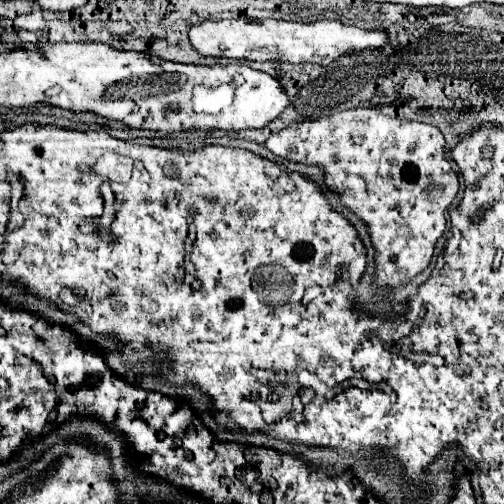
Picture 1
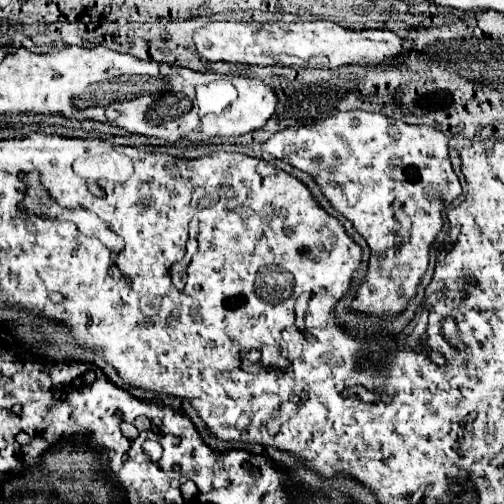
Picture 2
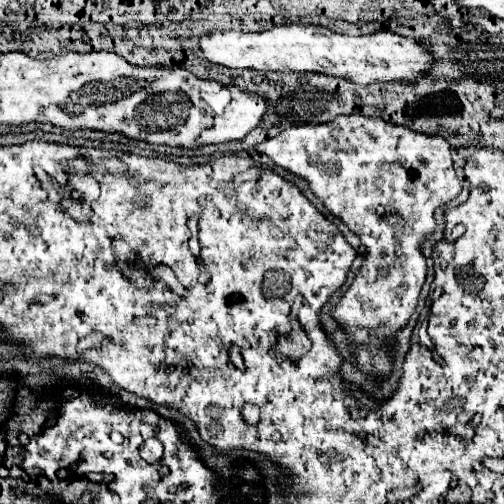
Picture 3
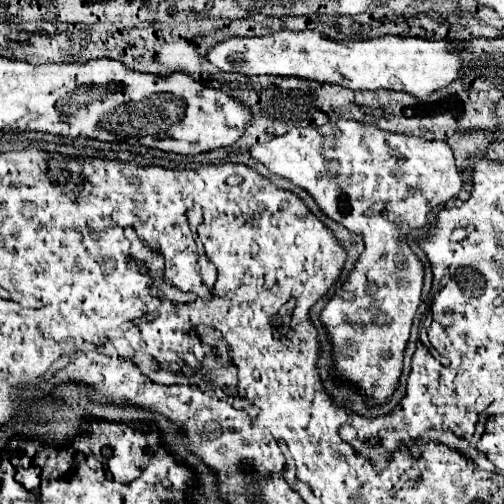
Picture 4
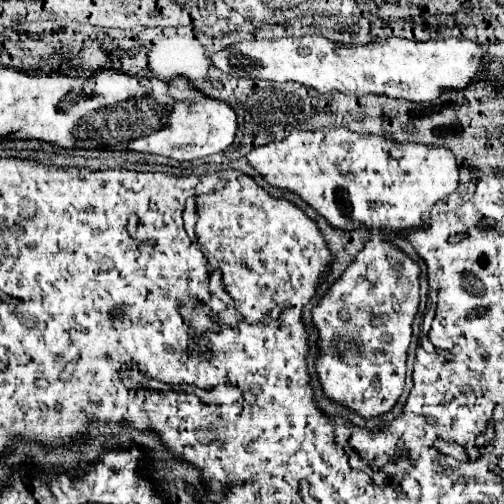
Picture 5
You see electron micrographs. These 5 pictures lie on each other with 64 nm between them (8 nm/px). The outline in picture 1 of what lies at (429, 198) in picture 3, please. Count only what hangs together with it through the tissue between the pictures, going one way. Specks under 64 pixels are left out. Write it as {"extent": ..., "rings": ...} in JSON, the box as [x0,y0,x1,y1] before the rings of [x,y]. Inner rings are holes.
{"extent":[266,108,458,288],"rings":[[[354,108],[316,120],[292,122],[270,136],[266,148],[282,158],[324,168],[326,184],[340,192],[344,206],[354,210],[370,226],[370,236],[376,248],[376,284],[392,288],[402,286],[430,264],[434,246],[446,228],[444,214],[458,192],[458,176],[444,156],[444,138],[438,128],[392,118],[374,108]]]}

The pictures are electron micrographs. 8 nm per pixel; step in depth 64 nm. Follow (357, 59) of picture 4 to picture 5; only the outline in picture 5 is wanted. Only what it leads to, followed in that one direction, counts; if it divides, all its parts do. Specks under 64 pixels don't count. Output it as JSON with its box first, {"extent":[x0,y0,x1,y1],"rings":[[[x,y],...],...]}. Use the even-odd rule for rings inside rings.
{"extent":[212,36,484,102],"rings":[[[286,36],[276,40],[238,42],[216,54],[212,64],[224,74],[262,78],[274,82],[298,82],[318,92],[344,92],[344,94],[386,94],[388,98],[404,98],[412,102],[436,100],[444,90],[466,88],[482,64],[484,50],[470,40],[406,40],[388,38],[370,44],[340,44],[324,36]]]}

